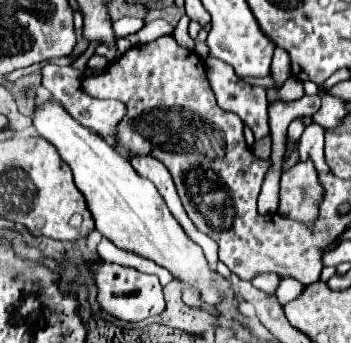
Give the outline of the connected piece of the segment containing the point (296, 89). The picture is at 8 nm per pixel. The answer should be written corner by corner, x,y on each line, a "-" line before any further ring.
288,77
278,91
268,89
266,93
268,93
268,101
270,101
270,103
274,103
274,101
290,103
290,101
296,101
296,99
300,99
300,97
304,95
304,85
302,85
302,81
298,81
296,77

